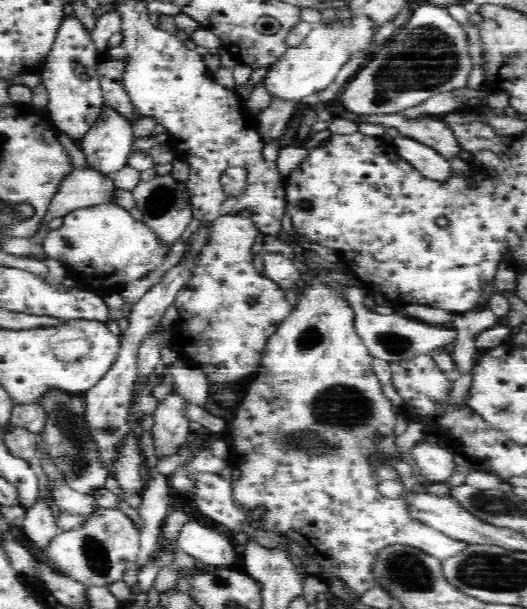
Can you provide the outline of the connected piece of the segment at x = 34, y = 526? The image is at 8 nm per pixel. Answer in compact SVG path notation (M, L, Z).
M39 499L37 504L26 509L26 515L21 527L29 547L35 544L43 552L48 550L52 540L60 532L57 525L55 525L53 510L43 499Z

